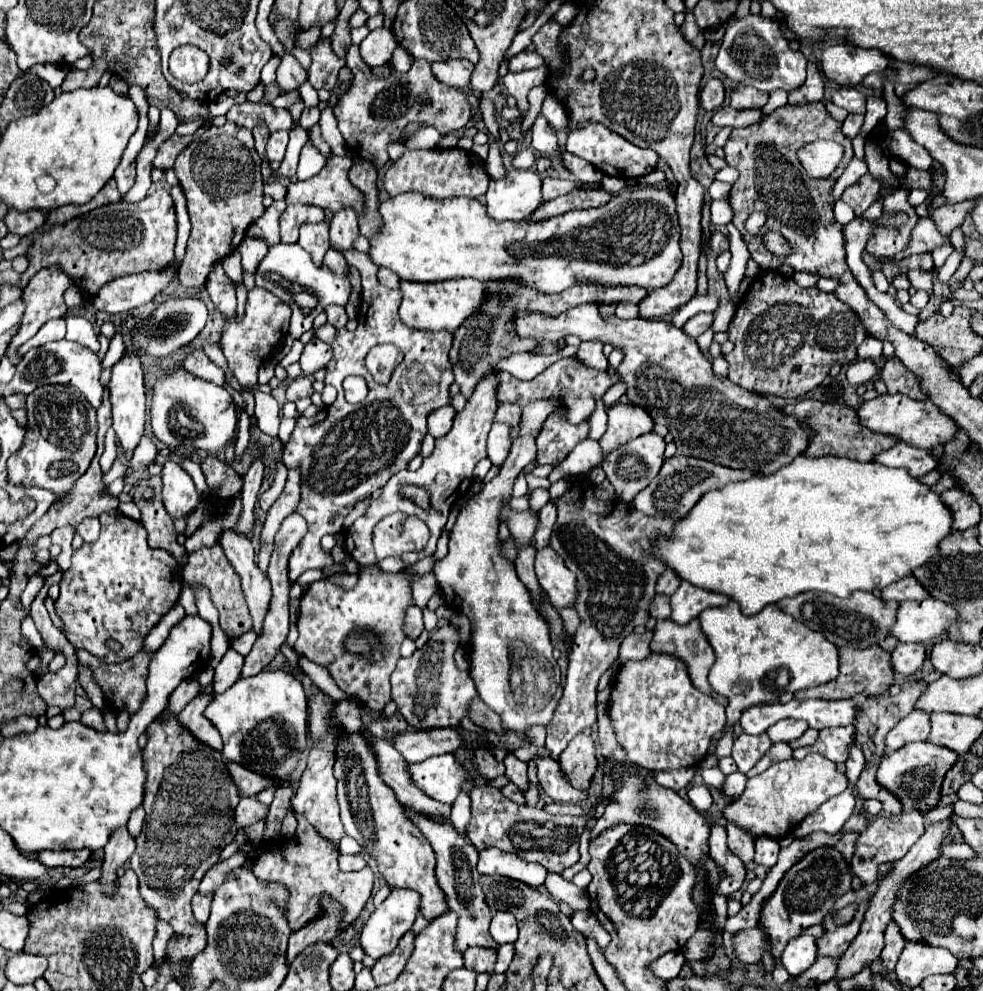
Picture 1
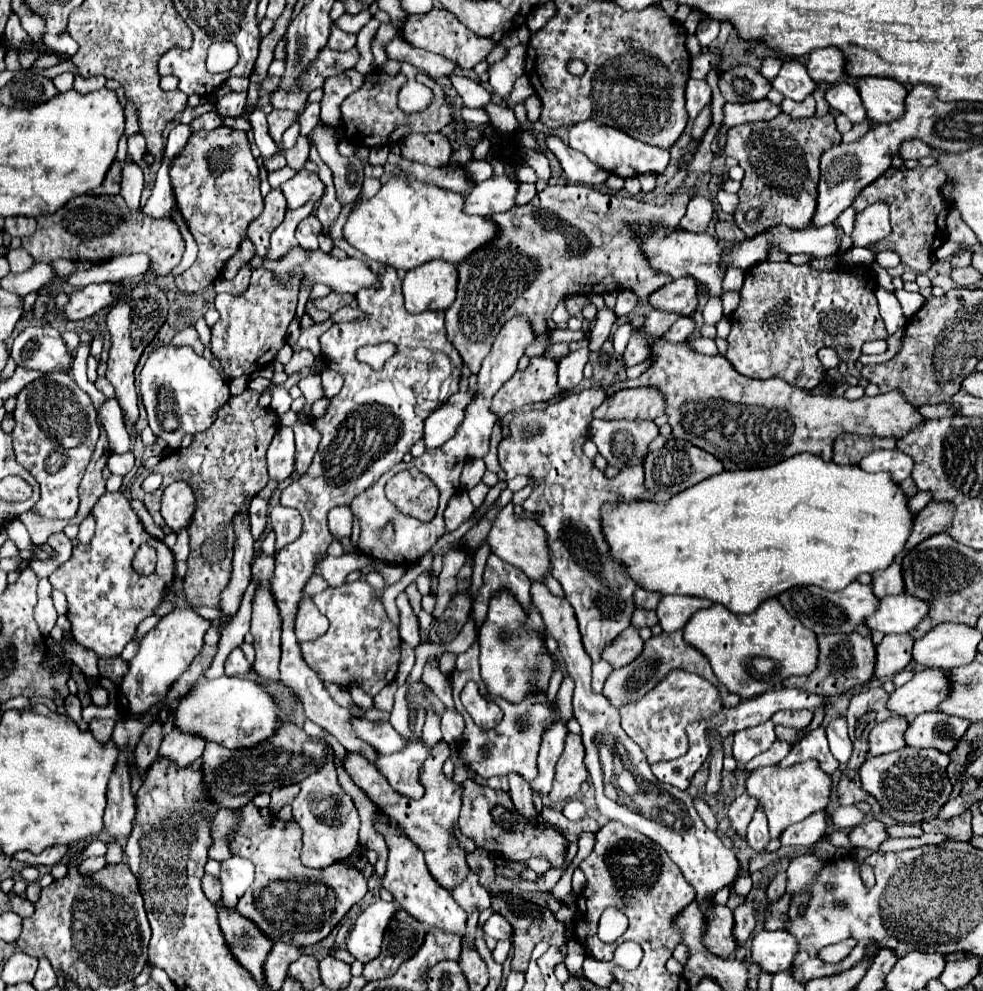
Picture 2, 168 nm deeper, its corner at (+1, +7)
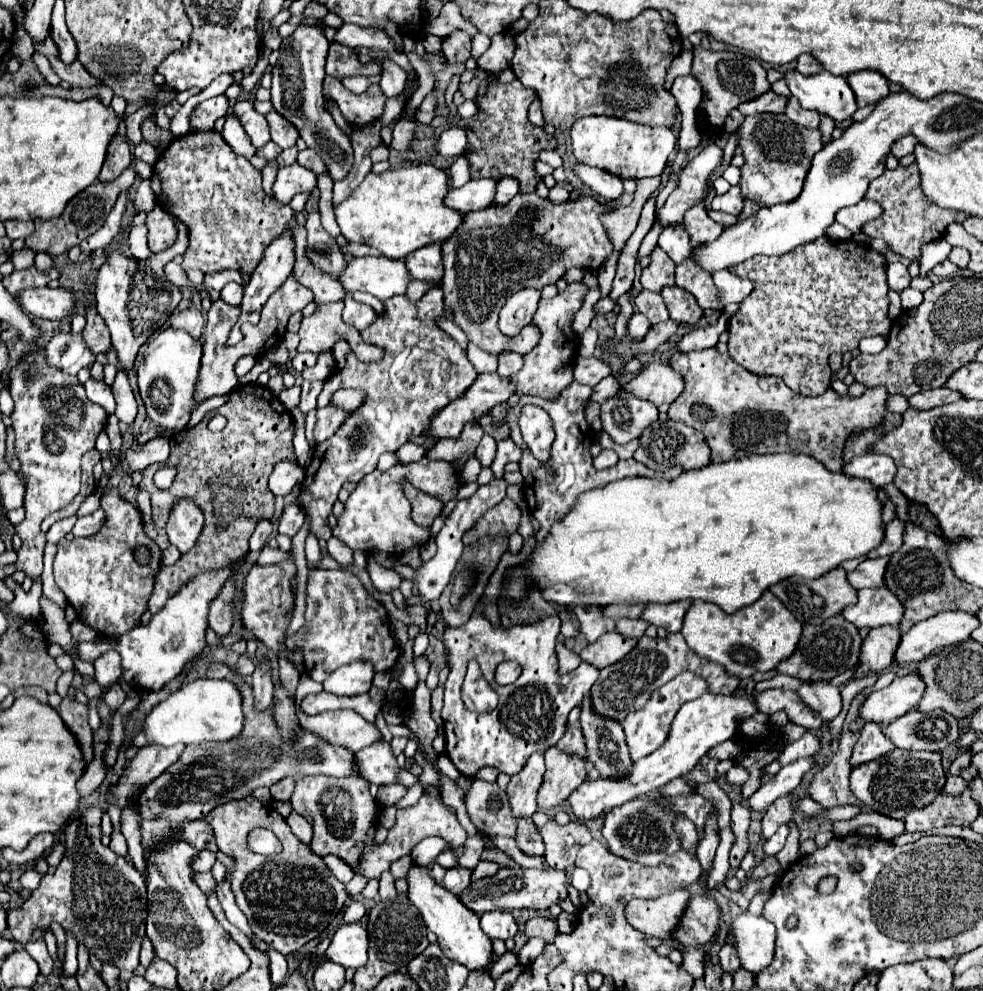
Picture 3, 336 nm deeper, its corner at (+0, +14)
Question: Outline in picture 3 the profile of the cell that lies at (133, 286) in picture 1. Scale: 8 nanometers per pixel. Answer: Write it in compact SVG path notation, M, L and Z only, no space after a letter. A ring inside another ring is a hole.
M26 288L16 294L16 302L32 316L48 320L64 320L74 312L74 296L64 288Z

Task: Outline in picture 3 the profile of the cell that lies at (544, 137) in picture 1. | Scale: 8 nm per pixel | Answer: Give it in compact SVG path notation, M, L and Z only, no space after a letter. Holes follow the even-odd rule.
M576 164L574 172L584 180L584 184L588 184L604 200L618 200L624 192L622 180L618 180L618 176L610 176L608 172L602 172L600 168L590 168L586 164Z

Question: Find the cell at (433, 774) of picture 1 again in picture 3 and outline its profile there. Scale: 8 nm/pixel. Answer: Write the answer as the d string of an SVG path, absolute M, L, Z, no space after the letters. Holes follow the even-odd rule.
M378 740L372 746L354 752L354 764L358 776L376 786L394 784L396 774L400 772L396 756L392 754L390 744L384 740Z

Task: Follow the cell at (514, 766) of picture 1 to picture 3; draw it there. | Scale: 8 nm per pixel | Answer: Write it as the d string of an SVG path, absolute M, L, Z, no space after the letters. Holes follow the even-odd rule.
M518 820L516 844L526 856L544 856L544 844L538 828L534 828L532 820Z

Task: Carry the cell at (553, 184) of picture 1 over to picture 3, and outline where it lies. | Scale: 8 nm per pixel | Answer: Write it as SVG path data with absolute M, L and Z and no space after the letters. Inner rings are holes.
M502 178L496 188L496 204L508 204L518 194L518 182L514 178Z

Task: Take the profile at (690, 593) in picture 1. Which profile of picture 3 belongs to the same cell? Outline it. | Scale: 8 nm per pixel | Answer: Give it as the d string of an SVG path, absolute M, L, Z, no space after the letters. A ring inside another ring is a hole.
M680 600L674 604L648 604L640 618L658 628L666 628L668 632L680 632L690 602L692 600Z

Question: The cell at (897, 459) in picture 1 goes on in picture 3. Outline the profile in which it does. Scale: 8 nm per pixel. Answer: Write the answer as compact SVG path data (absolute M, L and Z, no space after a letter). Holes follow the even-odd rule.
M864 454L846 462L842 472L852 478L868 480L874 488L884 488L894 480L894 460L882 454Z

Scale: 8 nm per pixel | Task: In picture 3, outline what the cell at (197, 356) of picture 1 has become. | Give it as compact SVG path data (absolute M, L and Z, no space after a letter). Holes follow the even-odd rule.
M188 308L188 310L178 312L178 314L172 318L172 326L174 326L174 328L184 328L184 330L190 332L190 336L200 338L202 326L204 326L204 316L202 316L202 312L196 310L196 308Z

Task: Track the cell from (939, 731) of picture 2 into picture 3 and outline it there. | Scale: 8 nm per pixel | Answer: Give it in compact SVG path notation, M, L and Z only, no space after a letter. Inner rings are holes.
M918 712L896 718L882 726L882 732L896 748L942 752L948 744L958 740L958 722L948 712Z

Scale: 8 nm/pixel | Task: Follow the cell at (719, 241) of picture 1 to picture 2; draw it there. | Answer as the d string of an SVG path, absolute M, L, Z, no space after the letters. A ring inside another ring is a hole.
M717 221L717 239L737 243L737 241L745 239L745 235L737 229L735 223L731 223L731 221Z

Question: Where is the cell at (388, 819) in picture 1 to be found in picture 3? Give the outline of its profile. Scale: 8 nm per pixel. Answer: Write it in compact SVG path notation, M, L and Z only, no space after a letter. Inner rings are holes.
M412 864L406 880L408 880L408 894L406 896L420 910L428 930L432 930L438 936L438 944L440 944L442 952L450 960L466 966L470 972L490 970L490 966L492 966L492 942L482 932L478 916L474 916L474 912L466 912L466 908L462 908L462 904L458 904L458 898L452 892L444 890L428 876L428 870L424 866Z

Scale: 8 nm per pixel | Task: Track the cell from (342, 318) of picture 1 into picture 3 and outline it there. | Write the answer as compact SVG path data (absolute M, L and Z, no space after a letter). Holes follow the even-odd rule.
M346 296L344 302L346 302L346 306L344 306L344 320L346 320L346 324L354 326L356 330L368 328L378 318L378 314L370 306L356 302L352 296Z

